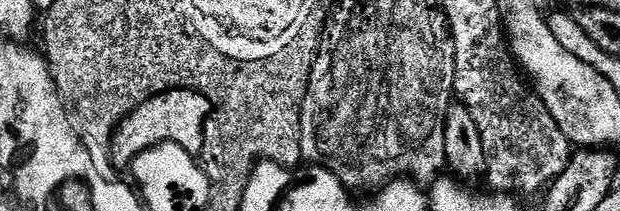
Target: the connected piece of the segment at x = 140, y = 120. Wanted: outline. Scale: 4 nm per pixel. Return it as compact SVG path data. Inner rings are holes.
M165 90L145 101L121 121L110 142L109 160L111 156L114 166L126 171L138 155L164 142L175 142L192 156L197 156L205 144L205 124L211 115L210 102L196 90Z

